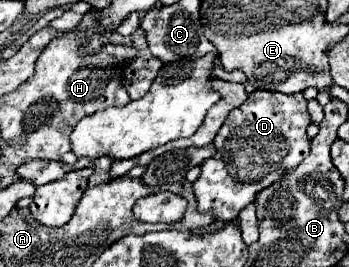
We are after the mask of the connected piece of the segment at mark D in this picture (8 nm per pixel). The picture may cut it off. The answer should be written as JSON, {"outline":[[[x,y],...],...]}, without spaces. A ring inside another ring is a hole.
{"outline":[[[255,90],[249,98],[231,110],[227,120],[223,122],[221,130],[217,132],[213,144],[217,148],[215,156],[201,164],[201,176],[193,182],[193,192],[197,198],[199,212],[211,212],[215,220],[231,222],[237,220],[241,208],[255,200],[255,194],[273,182],[277,182],[283,174],[299,166],[309,154],[309,138],[305,134],[307,126],[311,124],[307,114],[307,100],[301,94],[281,94],[269,90]]]}

